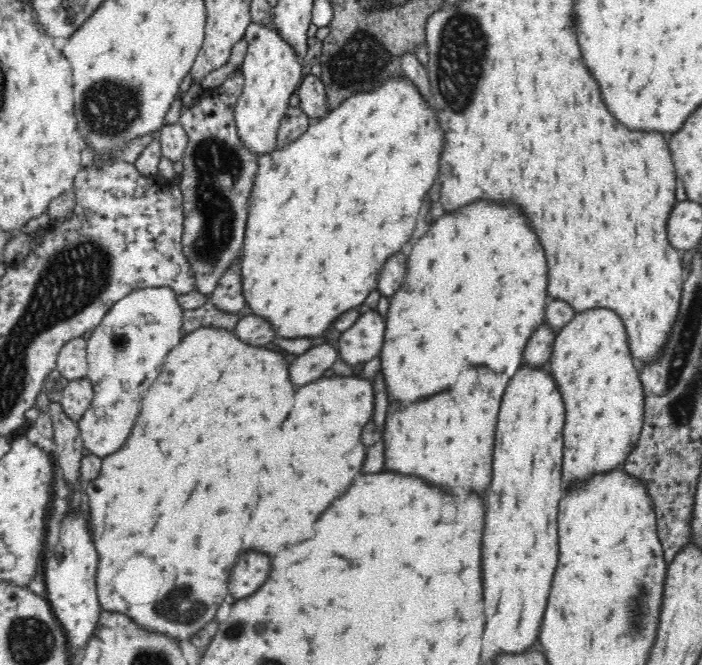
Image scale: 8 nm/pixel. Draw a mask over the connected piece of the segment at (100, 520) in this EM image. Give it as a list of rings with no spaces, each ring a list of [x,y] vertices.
[[[202,326],[182,338],[180,344],[167,354],[162,372],[158,374],[152,388],[144,394],[140,416],[136,418],[136,424],[132,428],[132,436],[128,438],[128,442],[118,452],[105,456],[101,460],[100,474],[84,484],[88,495],[89,525],[92,528],[92,536],[94,536],[92,542],[98,552],[96,586],[98,586],[101,610],[126,614],[128,618],[132,618],[138,624],[138,627],[148,630],[148,633],[162,633],[162,635],[178,642],[190,640],[200,633],[208,622],[215,620],[218,607],[224,603],[224,599],[229,594],[228,582],[222,582],[222,580],[230,578],[232,568],[226,568],[226,566],[236,564],[240,550],[242,550],[240,534],[244,532],[240,518],[236,518],[236,516],[252,514],[252,508],[256,510],[256,504],[258,504],[256,484],[262,476],[262,468],[266,468],[272,460],[272,458],[268,458],[268,446],[272,446],[272,434],[276,434],[276,430],[280,430],[282,420],[288,416],[288,412],[294,404],[294,394],[296,394],[296,388],[292,386],[292,382],[286,374],[288,362],[278,352],[248,346],[232,332],[232,330],[223,328]]]

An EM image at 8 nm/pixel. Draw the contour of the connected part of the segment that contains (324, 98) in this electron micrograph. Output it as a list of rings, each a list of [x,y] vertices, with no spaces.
[[[306,75],[298,88],[299,108],[310,120],[320,120],[329,114],[328,96],[321,77]]]

